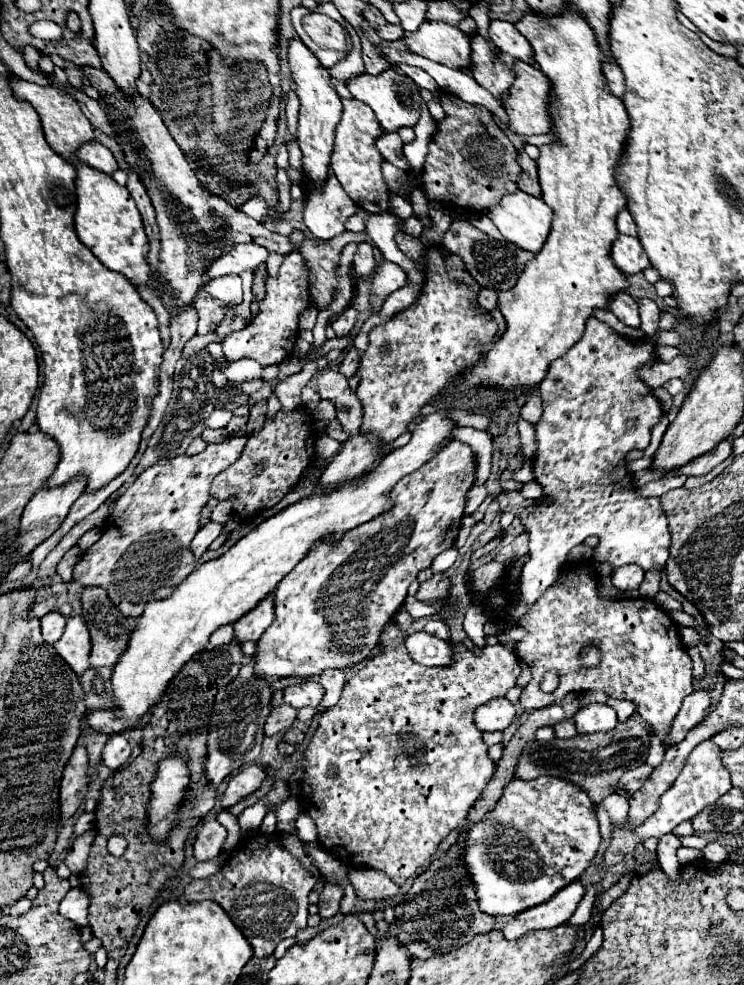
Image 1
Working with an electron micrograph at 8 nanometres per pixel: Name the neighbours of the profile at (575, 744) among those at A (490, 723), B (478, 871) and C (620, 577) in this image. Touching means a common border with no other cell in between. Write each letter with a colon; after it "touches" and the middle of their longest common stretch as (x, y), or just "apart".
A: apart
B: touches (562, 778)
C: apart

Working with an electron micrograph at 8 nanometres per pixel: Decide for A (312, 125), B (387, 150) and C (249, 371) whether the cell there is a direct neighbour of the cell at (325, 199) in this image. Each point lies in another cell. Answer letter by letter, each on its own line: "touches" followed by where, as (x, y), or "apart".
A: touches (323, 182)
B: apart
C: apart

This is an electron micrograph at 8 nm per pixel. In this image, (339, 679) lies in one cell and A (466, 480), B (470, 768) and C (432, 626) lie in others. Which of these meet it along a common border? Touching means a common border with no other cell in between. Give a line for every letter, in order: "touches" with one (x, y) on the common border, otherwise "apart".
A: touches (329, 669)
B: touches (338, 699)
C: apart

